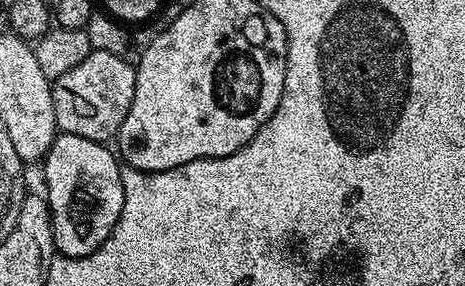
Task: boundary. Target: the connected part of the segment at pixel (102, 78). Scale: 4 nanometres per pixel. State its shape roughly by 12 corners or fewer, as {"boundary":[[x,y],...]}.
{"boundary":[[91,51],[51,84],[56,128],[106,144],[135,67]]}

